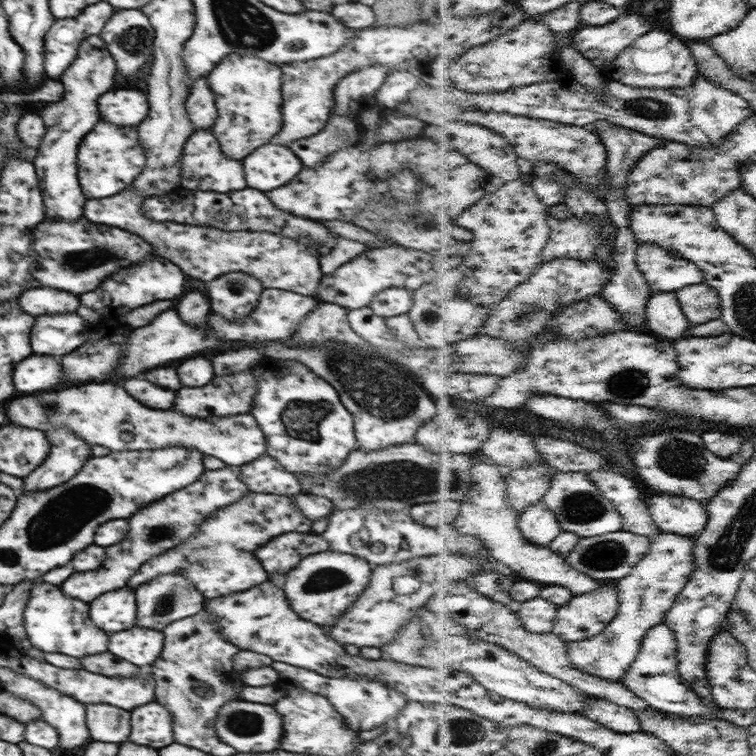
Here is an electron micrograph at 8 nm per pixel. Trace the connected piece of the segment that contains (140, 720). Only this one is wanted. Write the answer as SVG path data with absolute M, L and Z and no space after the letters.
M150 702L132 710L132 734L130 740L136 744L164 748L174 742L172 720L164 706Z

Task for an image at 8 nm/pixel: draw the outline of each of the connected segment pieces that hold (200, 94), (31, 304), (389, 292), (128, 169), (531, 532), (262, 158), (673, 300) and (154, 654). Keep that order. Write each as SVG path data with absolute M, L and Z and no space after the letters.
M207 74L195 80L185 100L185 109L196 131L210 129L216 120L215 94L210 90Z
M32 288L20 296L20 306L24 312L32 316L40 314L60 314L60 312L74 312L80 302L74 294L50 288Z
M392 287L374 296L369 307L378 316L391 317L407 313L413 302L412 289Z
M98 122L82 140L77 153L78 180L86 199L102 199L118 194L143 172L146 158L138 141L137 127L118 128L108 122Z
M544 500L521 514L521 529L527 539L545 547L550 547L564 531L559 516Z
M266 144L242 160L248 186L268 192L288 184L300 170L302 162L286 146Z
M677 291L656 292L647 306L647 324L653 334L678 341L693 334L693 322L679 302Z
M132 628L126 632L110 634L108 652L124 658L136 666L148 666L160 658L164 642L163 632L146 630L146 628Z

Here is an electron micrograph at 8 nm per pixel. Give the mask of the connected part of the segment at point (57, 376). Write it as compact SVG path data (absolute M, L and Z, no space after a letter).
M36 356L24 358L14 368L14 386L20 392L48 390L62 382L62 366L56 356Z

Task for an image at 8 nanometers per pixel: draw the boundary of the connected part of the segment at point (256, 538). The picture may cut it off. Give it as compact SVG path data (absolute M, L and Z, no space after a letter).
M250 491L245 497L239 501L233 502L228 506L218 509L212 516L206 517L198 529L198 534L194 538L188 538L182 546L174 546L174 550L168 550L160 556L154 556L140 566L134 576L129 578L128 586L136 588L140 584L151 581L152 578L161 574L172 574L172 572L180 572L180 574L190 574L186 577L196 589L202 593L206 601L210 598L218 598L218 596L226 596L232 592L242 592L242 590L251 589L252 586L258 586L268 580L268 572L260 566L260 561L256 560L254 552L259 546L266 544L271 538L280 536L284 533L302 533L312 532L312 521L302 514L293 500L286 495L255 493Z

